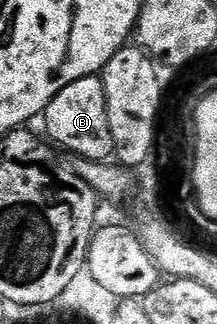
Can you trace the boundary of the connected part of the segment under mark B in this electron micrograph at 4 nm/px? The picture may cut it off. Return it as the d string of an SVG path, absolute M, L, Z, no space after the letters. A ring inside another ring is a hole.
M100 77L80 78L75 80L75 84L67 84L67 88L60 90L49 102L43 121L44 133L62 151L70 150L77 158L86 158L89 162L105 162L114 153L111 125L108 123L107 96Z

